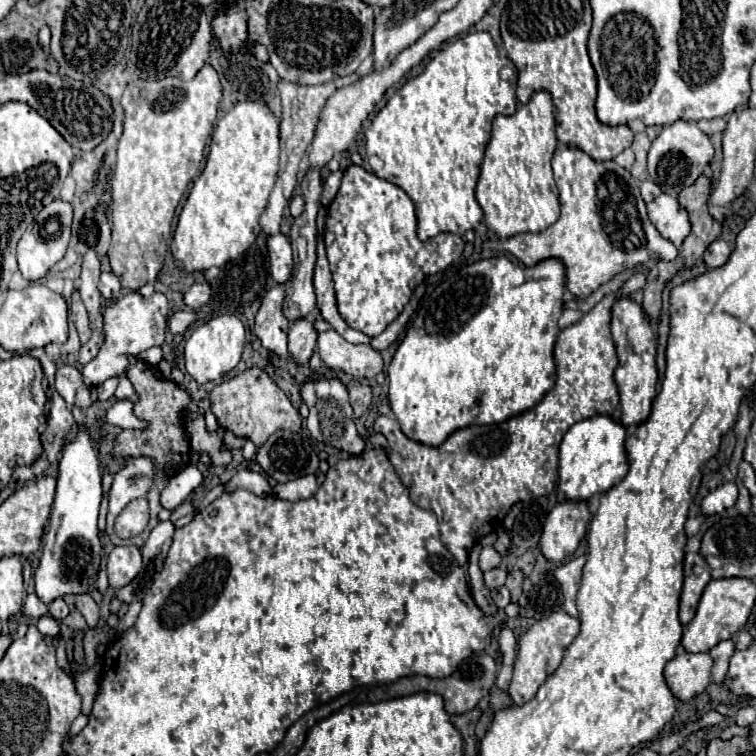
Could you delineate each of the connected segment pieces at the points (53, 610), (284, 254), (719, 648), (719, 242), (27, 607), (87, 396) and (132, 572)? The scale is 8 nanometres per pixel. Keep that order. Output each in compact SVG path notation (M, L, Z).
M55 599L55 601L51 601L51 603L49 603L49 615L51 615L53 619L57 619L57 621L63 621L63 619L69 615L69 607L67 607L67 603L65 603L63 599Z
M275 233L267 237L267 251L269 251L269 265L271 275L277 283L285 283L291 277L293 257L291 257L291 243L283 233Z
M731 639L727 641L721 641L717 643L715 647L709 649L711 657L713 657L713 681L715 683L721 683L725 673L727 673L727 667L729 667L729 659L733 657L735 653L735 643Z
M715 239L715 241L705 249L703 259L705 259L705 263L707 263L709 269L715 269L715 267L721 267L723 263L727 263L729 255L731 255L731 247L729 247L723 239Z
M27 595L23 611L25 611L25 615L29 615L33 619L39 619L39 617L47 615L47 605L43 601L39 601L37 595Z
M63 363L57 367L57 373L55 373L55 387L59 391L59 395L79 407L79 409L87 409L91 403L97 401L97 389L95 387L87 387L83 383L83 377L81 377L81 371L69 363Z
M135 545L113 547L113 551L106 556L108 584L113 589L125 587L127 583L131 583L131 579L135 579L139 567L141 567L141 553Z

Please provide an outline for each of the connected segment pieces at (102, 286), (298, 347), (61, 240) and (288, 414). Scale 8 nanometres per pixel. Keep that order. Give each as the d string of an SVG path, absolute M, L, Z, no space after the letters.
M103 271L99 279L99 291L105 299L117 299L121 295L121 283L111 271Z
M299 319L289 327L289 355L295 357L299 365L307 365L309 357L313 355L317 343L317 331L313 323L307 319Z
M55 199L47 207L39 211L35 217L35 223L23 233L23 237L17 243L17 263L19 271L27 281L41 279L57 261L63 259L69 237L71 237L71 221L73 221L73 209L69 203Z
M259 367L245 369L241 375L233 377L231 381L219 383L211 391L211 403L213 413L217 415L217 421L223 429L233 431L239 437L251 439L257 447L261 447L269 435L275 431L299 431L301 429L301 415L291 405L287 395L277 387L277 383Z

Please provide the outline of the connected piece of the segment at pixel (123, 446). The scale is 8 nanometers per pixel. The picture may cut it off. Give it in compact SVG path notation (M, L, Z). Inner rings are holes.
M137 361L127 369L127 379L131 381L135 393L139 395L139 401L133 407L133 413L139 419L147 419L151 423L149 429L145 431L135 431L135 429L125 429L115 443L115 455L117 457L137 457L137 455L149 455L155 459L159 465L169 467L173 473L185 469L189 461L189 445L185 443L187 433L183 427L183 413L187 403L191 401L187 391L179 387L173 381L163 381L155 375L155 369L143 361Z

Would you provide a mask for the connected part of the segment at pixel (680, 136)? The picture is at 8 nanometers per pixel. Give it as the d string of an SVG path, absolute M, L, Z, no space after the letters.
M675 121L671 125L665 125L651 143L651 149L647 155L649 177L653 183L661 187L663 193L677 197L677 193L683 187L695 183L695 179L705 171L711 159L713 159L713 145L709 137L691 121Z

